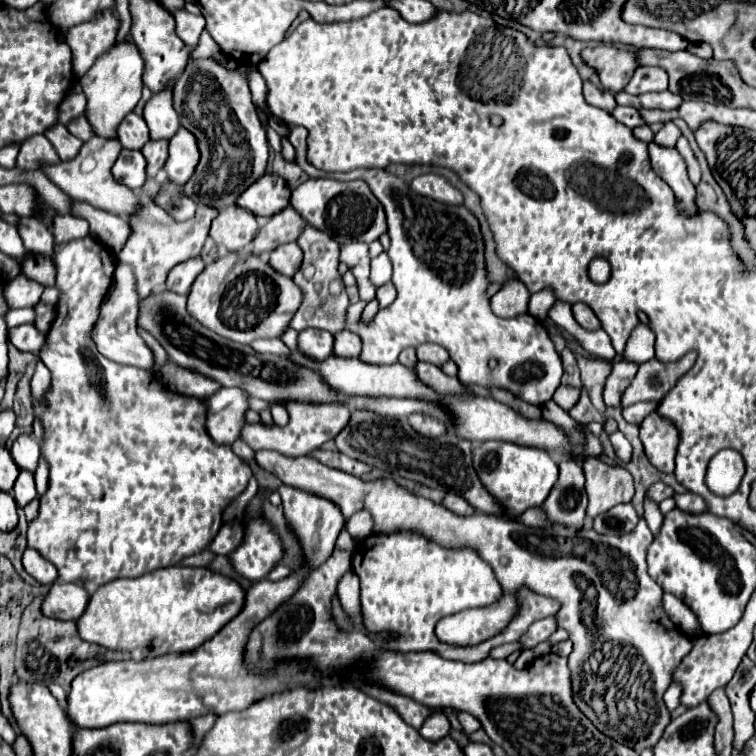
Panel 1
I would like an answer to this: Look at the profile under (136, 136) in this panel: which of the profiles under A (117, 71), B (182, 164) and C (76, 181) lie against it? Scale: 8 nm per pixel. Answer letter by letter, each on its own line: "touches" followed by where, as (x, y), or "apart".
A: touches (121, 121)
B: apart
C: touches (119, 142)

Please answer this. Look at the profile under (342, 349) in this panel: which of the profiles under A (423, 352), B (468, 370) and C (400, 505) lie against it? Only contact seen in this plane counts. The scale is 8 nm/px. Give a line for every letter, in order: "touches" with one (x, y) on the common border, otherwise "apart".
A: apart
B: touches (360, 344)
C: apart

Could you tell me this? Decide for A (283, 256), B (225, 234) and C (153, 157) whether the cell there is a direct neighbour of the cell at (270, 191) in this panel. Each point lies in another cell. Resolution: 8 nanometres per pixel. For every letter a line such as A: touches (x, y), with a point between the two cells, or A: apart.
A: apart
B: touches (246, 209)
C: apart

